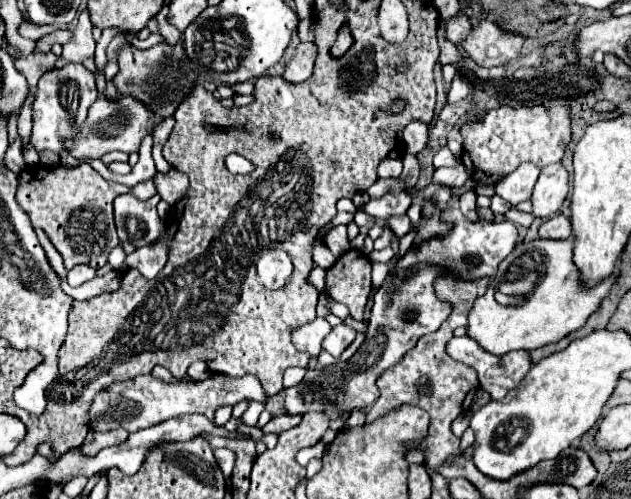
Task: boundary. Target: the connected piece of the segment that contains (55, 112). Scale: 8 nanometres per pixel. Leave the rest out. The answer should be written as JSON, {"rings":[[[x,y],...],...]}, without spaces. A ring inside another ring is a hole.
{"rings":[[[67,64],[61,70],[51,70],[41,78],[37,86],[37,98],[33,102],[33,134],[31,144],[37,150],[53,150],[63,154],[63,140],[71,138],[87,118],[87,108],[97,100],[97,88],[93,74],[83,64]]]}

